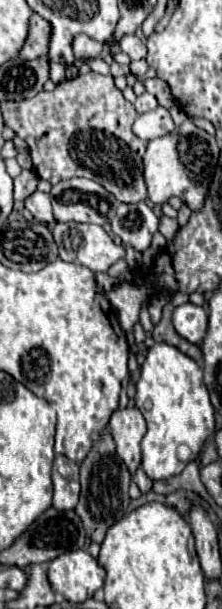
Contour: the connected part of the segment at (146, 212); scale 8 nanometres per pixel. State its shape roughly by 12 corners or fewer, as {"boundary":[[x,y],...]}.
{"boundary":[[146,202],[120,204],[110,226],[124,246],[144,252],[158,232]]}

